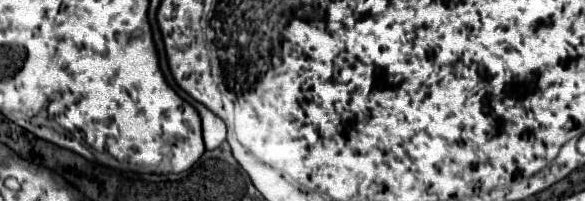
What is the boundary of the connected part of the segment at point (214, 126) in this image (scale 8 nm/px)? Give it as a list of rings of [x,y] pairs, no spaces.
[[[195,104],[193,108],[199,112],[199,116],[203,120],[203,140],[205,140],[205,148],[207,150],[215,150],[215,146],[221,146],[221,142],[225,140],[225,122],[219,116],[211,114],[211,110],[207,110],[205,106]]]

